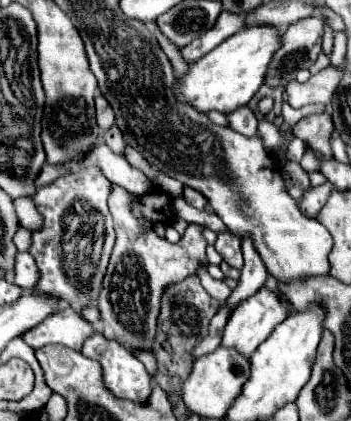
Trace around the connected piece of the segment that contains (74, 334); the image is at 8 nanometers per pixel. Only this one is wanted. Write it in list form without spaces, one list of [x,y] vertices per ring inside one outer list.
[[[65,307],[63,311],[57,311],[37,327],[23,333],[21,339],[33,349],[45,347],[49,343],[61,343],[69,349],[81,351],[81,345],[91,335],[91,331],[93,327],[77,311],[73,311],[71,307]]]

